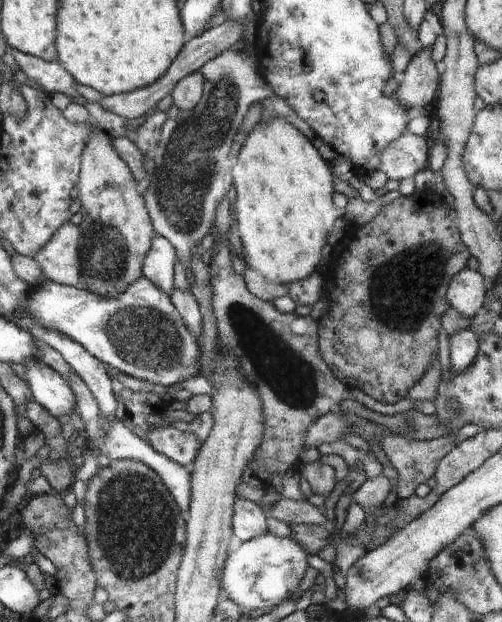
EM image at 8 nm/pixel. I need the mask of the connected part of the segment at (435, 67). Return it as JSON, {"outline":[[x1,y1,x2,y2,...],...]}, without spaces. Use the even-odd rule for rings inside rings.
{"outline":[[419,47,403,74,398,76,394,95,409,110,429,106,437,98,441,71,440,65,431,58,431,51,427,47]]}

